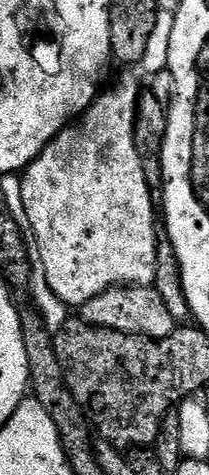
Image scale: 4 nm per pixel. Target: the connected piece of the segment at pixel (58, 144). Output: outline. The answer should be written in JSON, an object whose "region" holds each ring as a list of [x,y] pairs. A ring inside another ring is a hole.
{"region":[[[123,72],[123,75],[100,93],[99,97],[91,103],[91,106],[82,116],[72,121],[48,144],[39,155],[27,165],[27,169],[21,174],[21,200],[23,201],[22,217],[27,218],[31,225],[30,237],[33,239],[33,246],[39,249],[37,262],[43,265],[42,281],[46,287],[59,297],[60,301],[68,308],[82,308],[89,300],[93,300],[101,292],[115,286],[145,286],[155,281],[155,265],[159,255],[159,243],[161,234],[155,231],[155,218],[157,222],[157,206],[151,203],[152,186],[145,180],[145,172],[141,168],[141,156],[135,147],[135,114],[139,111],[139,78],[135,72]]]}

